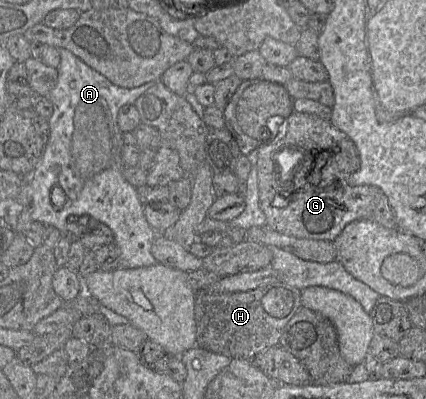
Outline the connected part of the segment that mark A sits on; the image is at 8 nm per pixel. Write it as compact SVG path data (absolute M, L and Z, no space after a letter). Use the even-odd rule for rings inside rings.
M58 48L58 52L60 54L60 63L57 68L58 71L58 79L56 86L49 92L47 95L53 106L53 113L51 117L48 119L49 123L49 137L43 151L42 157L38 162L37 166L33 170L32 174L29 176L29 183L32 186L32 202L31 202L31 217L33 221L42 222L45 225L52 225L56 227L59 231L61 231L62 235L66 233L66 224L67 219L70 216L81 216L88 215L103 224L107 225L114 234L114 244L118 247L121 255L121 267L125 268L139 268L155 265L157 260L152 255L152 245L157 237L157 232L150 226L146 217L144 215L144 204L140 201L139 195L137 193L137 188L131 185L123 176L124 163L122 161L122 148L123 138L122 133L118 126L118 112L119 109L124 105L134 105L136 99L148 88L153 86L156 81L150 81L141 86L134 88L124 88L117 86L110 82L105 76L89 67L86 63L84 63L81 59L71 53L69 50L65 48ZM54 186L59 186L68 196L68 203L62 209L55 209L51 202L51 190Z

